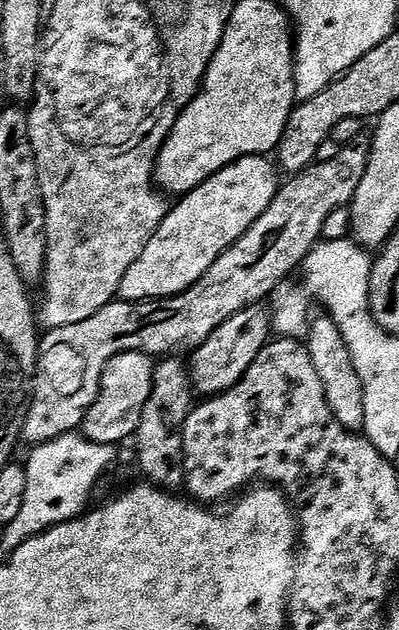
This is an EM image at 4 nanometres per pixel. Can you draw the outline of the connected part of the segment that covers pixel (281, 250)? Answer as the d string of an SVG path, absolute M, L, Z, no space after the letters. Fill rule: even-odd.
M365 140L349 142L341 147L335 160L314 162L305 170L292 175L289 183L282 185L277 191L275 200L267 204L267 212L243 232L239 240L191 288L174 298L158 298L136 304L124 300L114 300L99 308L95 316L87 316L87 320L79 320L79 324L71 324L63 328L48 331L40 339L37 352L37 375L33 377L33 396L29 400L29 411L21 429L21 436L30 447L42 446L45 442L55 440L64 434L72 434L85 421L89 405L97 401L101 377L105 365L115 356L123 352L139 352L150 356L177 356L186 350L192 352L204 344L209 336L221 324L230 320L236 313L242 312L251 305L262 305L282 282L300 271L301 263L322 241L325 225L336 210L344 211L353 202L355 191L363 181L363 172L367 172L370 143Z

